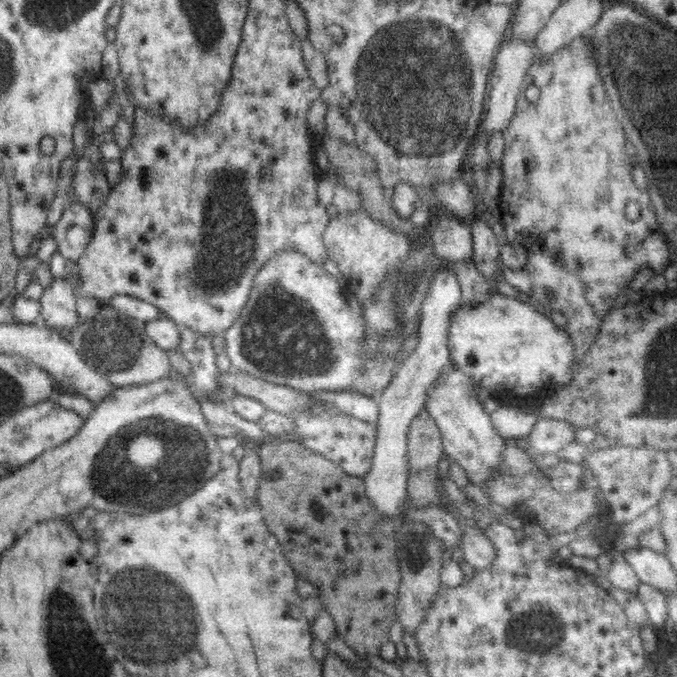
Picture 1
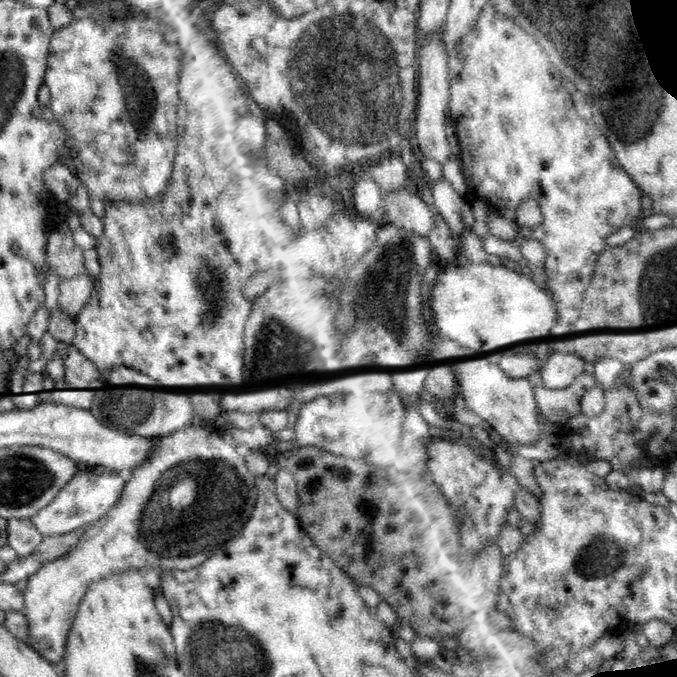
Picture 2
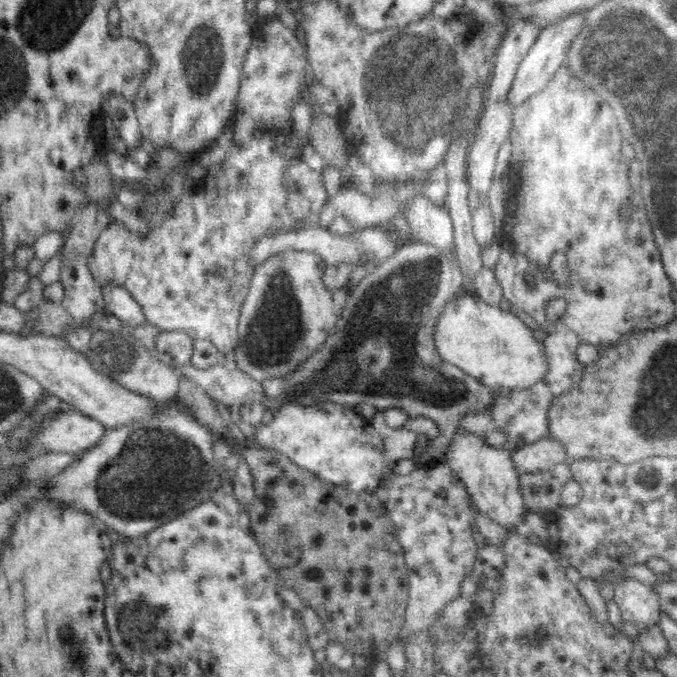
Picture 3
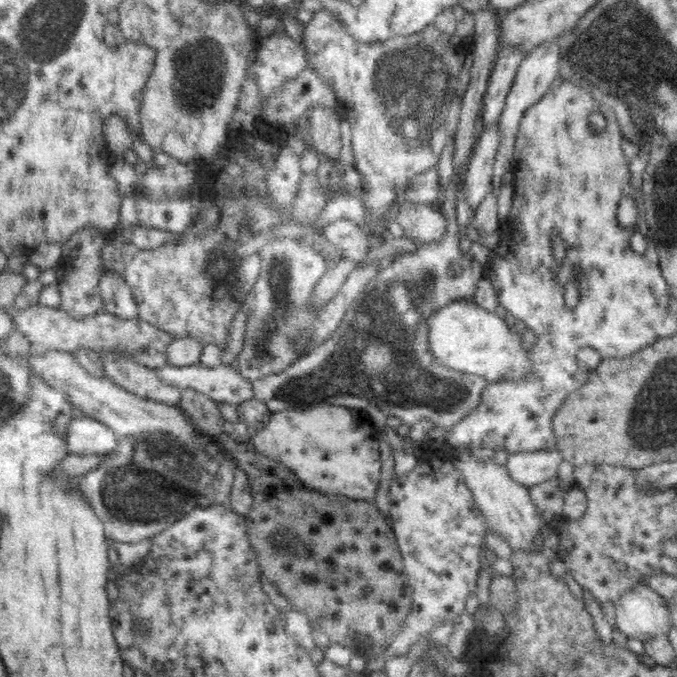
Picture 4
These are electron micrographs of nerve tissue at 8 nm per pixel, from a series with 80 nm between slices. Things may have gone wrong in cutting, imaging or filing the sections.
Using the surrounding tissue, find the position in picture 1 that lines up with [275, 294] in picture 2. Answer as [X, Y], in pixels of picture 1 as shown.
[287, 257]

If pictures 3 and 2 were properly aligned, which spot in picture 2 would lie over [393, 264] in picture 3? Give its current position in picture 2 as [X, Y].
[370, 257]

